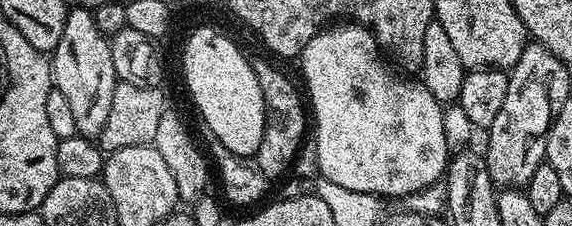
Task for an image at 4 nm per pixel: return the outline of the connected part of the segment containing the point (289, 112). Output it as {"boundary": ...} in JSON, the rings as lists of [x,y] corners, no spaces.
{"boundary":[[[255,56],[252,64],[256,71],[256,83],[260,83],[260,95],[264,95],[264,107],[266,108],[264,139],[260,139],[256,164],[267,179],[274,179],[274,177],[282,179],[291,172],[294,160],[298,157],[298,151],[302,148],[303,141],[307,140],[308,109],[304,104],[303,94],[300,89],[300,94],[298,94],[298,89],[288,74],[281,73],[276,66],[269,65],[262,57]]]}

